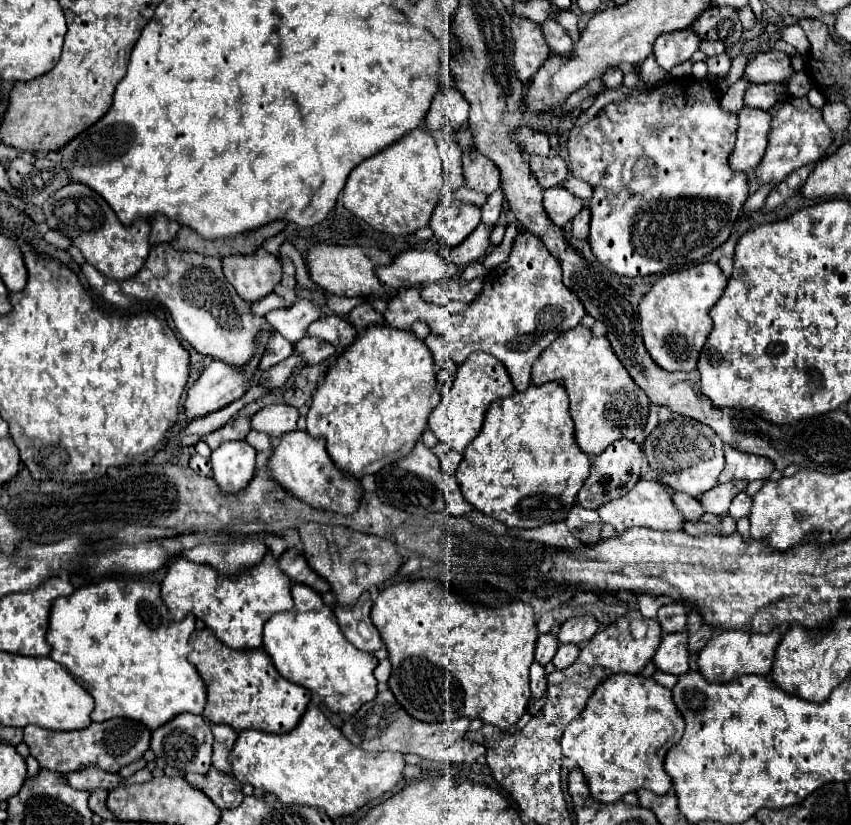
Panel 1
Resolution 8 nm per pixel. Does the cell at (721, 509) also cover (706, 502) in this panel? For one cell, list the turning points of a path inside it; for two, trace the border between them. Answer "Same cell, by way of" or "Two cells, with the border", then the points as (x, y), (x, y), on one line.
Same cell, by way of (714, 503)

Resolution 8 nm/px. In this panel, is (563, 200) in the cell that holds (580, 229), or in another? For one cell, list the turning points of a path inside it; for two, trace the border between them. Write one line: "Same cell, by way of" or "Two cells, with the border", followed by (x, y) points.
Two cells, with the border (568, 226), (571, 223), (571, 220), (573, 220), (573, 218), (583, 209), (583, 206), (585, 204)

